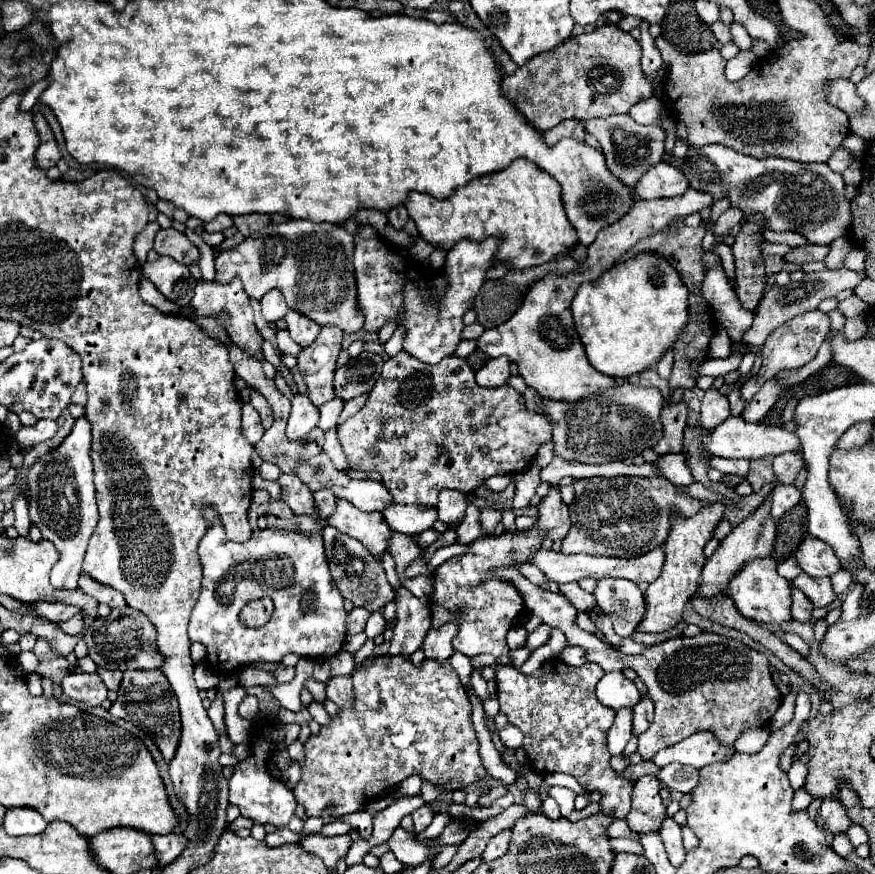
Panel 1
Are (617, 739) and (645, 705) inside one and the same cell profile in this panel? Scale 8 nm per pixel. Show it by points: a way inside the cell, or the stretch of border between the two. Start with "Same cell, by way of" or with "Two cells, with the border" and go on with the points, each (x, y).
Two cells, with the border (632, 736), (631, 726), (634, 718), (633, 709)

